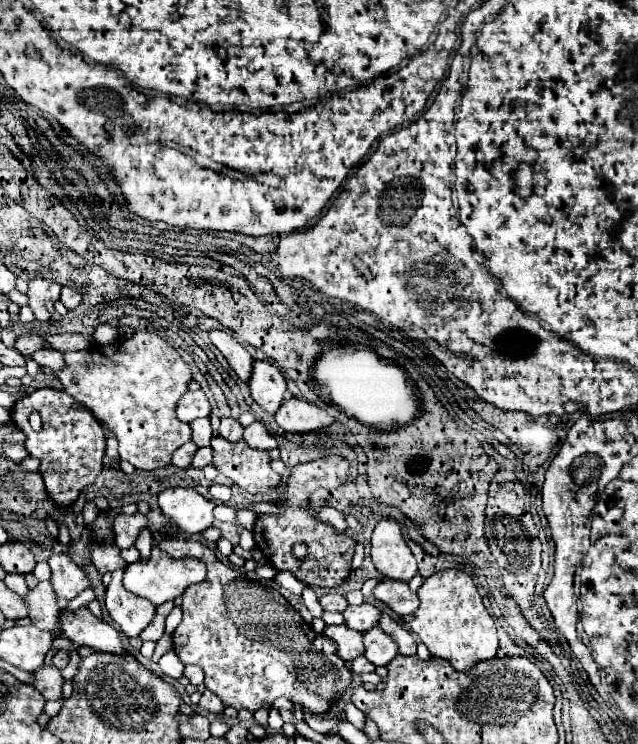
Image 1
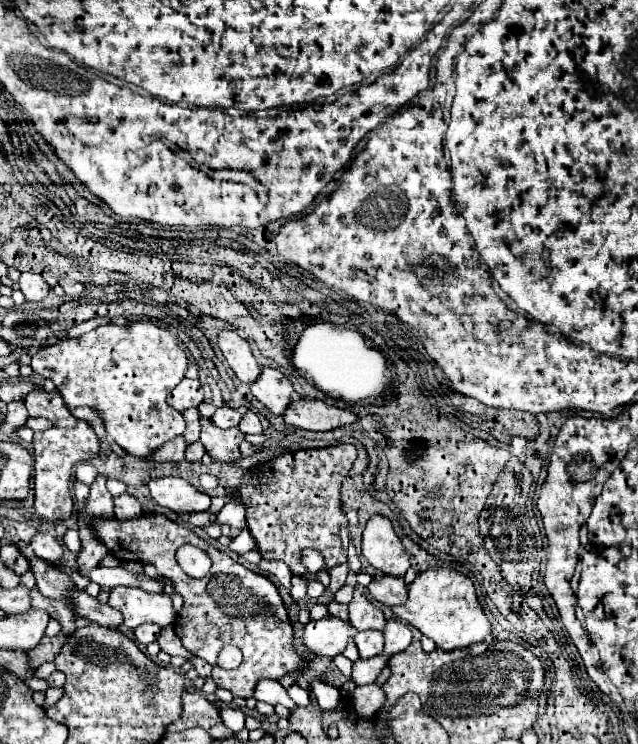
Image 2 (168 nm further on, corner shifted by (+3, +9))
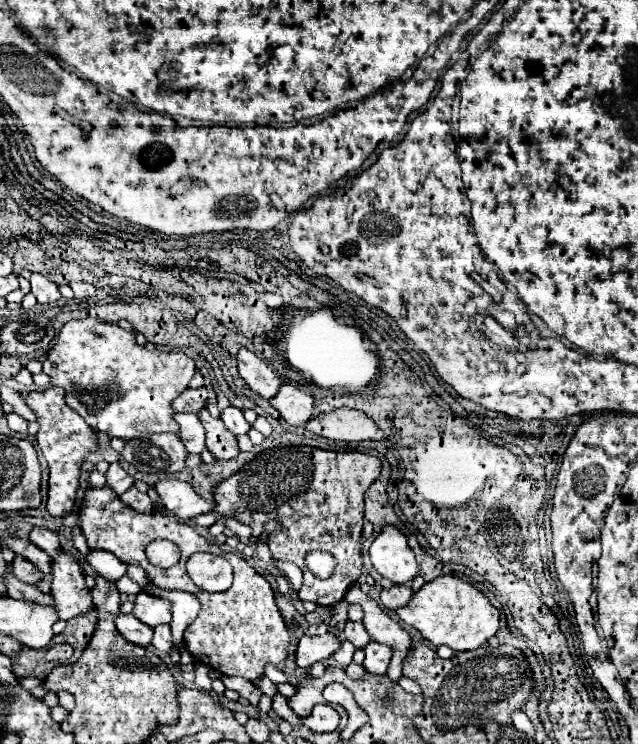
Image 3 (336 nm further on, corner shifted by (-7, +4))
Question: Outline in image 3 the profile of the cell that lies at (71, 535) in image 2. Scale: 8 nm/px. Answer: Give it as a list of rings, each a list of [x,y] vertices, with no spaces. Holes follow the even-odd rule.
[[[90,551],[90,555],[86,559],[98,571],[98,575],[110,583],[114,583],[116,579],[126,575],[126,565],[122,561],[118,561],[112,553],[104,555],[102,551]]]

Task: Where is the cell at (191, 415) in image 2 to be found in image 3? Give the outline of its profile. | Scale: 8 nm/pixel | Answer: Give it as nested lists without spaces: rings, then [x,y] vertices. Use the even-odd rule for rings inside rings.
[[[174,413],[174,421],[180,427],[178,437],[182,439],[186,451],[188,453],[202,453],[202,449],[204,449],[204,427],[200,425],[198,415],[194,415],[194,413]]]

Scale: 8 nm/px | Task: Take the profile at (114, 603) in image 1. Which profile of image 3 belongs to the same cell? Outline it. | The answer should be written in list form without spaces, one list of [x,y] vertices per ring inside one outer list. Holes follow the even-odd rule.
[[[138,593],[136,601],[134,601],[134,611],[132,615],[136,619],[140,619],[142,623],[146,623],[148,627],[156,627],[156,625],[166,625],[172,621],[172,613],[170,613],[170,601],[160,599],[160,597],[152,597],[148,593]]]

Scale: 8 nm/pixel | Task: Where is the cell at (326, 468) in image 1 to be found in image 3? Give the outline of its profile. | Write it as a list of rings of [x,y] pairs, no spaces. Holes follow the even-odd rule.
[[[308,445],[272,447],[216,485],[216,513],[222,517],[236,517],[250,525],[254,539],[262,537],[262,525],[266,521],[278,519],[284,529],[268,537],[268,547],[276,561],[290,561],[302,569],[304,551],[328,551],[334,555],[336,569],[332,577],[322,581],[310,571],[302,571],[304,585],[300,589],[302,601],[314,601],[322,607],[330,607],[340,603],[348,587],[362,575],[360,535],[364,521],[364,493],[380,477],[380,473],[382,461],[376,455],[324,451]]]

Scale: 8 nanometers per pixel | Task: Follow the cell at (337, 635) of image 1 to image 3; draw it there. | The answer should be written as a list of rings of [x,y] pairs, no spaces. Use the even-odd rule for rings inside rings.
[[[324,633],[320,637],[308,637],[302,635],[296,647],[296,665],[298,667],[310,667],[316,661],[324,661],[334,655],[334,651],[340,647],[340,641],[334,633]]]

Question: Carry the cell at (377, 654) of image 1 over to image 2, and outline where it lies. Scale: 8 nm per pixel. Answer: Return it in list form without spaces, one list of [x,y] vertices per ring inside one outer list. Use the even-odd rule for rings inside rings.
[[[364,630],[354,636],[360,658],[372,658],[384,652],[384,636],[378,630]]]

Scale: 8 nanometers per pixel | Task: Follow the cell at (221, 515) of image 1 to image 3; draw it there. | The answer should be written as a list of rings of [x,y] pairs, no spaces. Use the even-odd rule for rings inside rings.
[[[233,517],[225,518],[225,526],[229,528],[232,533],[241,540],[249,539],[252,534],[252,529],[249,526],[241,523]]]

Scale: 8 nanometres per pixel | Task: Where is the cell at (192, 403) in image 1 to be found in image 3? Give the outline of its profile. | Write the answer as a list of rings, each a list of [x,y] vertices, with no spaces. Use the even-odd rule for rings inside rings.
[[[198,387],[198,389],[186,389],[184,393],[180,393],[174,401],[172,401],[172,409],[174,411],[186,411],[186,413],[198,413],[202,407],[206,407],[206,399],[208,399],[208,391],[206,387]]]

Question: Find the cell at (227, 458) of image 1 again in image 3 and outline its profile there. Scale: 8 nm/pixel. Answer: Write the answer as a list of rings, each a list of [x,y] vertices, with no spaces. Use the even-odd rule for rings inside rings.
[[[202,409],[198,413],[204,431],[206,431],[206,449],[216,457],[216,459],[232,459],[240,453],[236,445],[236,435],[230,433],[220,417],[212,417],[208,409]]]

